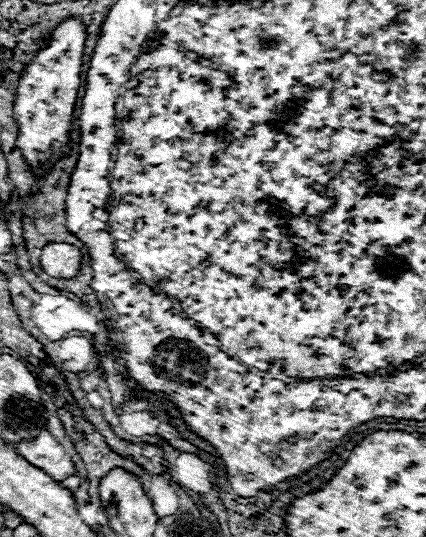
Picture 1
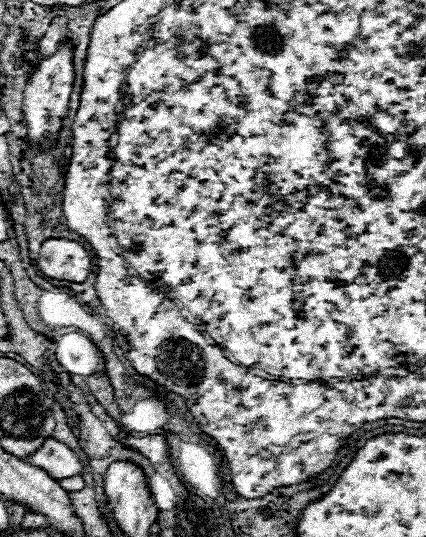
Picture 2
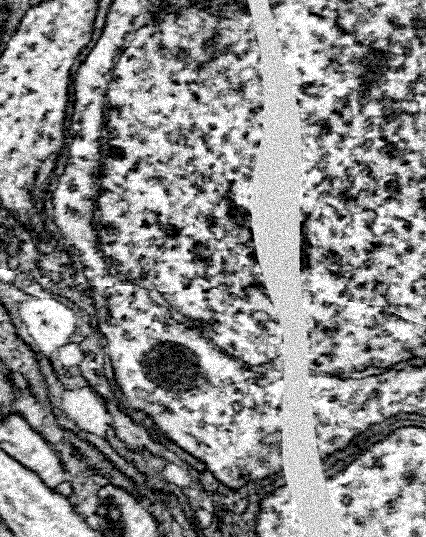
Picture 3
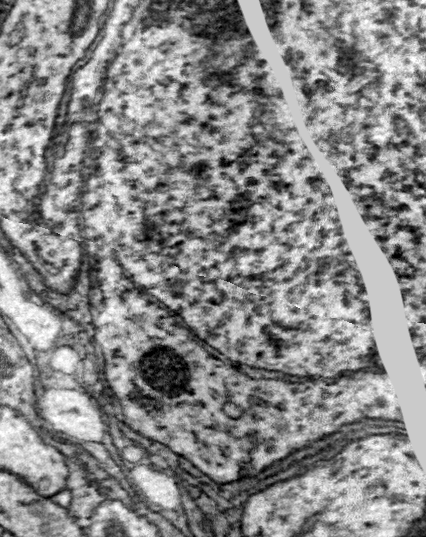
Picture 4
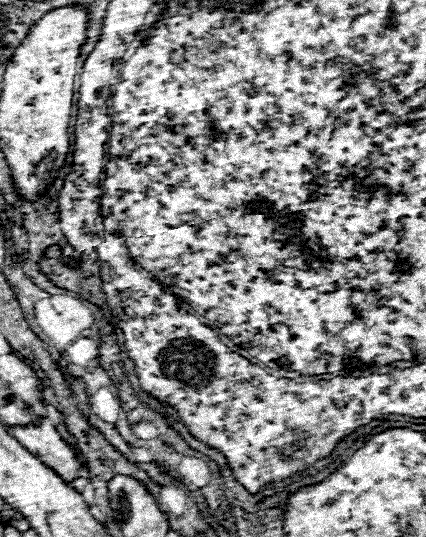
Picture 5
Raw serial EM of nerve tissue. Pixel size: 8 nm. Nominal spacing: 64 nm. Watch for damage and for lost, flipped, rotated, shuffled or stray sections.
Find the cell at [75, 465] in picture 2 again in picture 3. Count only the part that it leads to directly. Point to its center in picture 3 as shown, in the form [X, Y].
[16, 437]

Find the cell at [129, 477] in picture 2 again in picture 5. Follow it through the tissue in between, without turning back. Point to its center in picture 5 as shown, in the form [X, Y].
[143, 525]

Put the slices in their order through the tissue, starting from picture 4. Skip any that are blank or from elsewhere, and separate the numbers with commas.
4, 3, 5, 1, 2

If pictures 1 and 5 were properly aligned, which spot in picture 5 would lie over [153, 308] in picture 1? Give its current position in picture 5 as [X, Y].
[163, 307]

